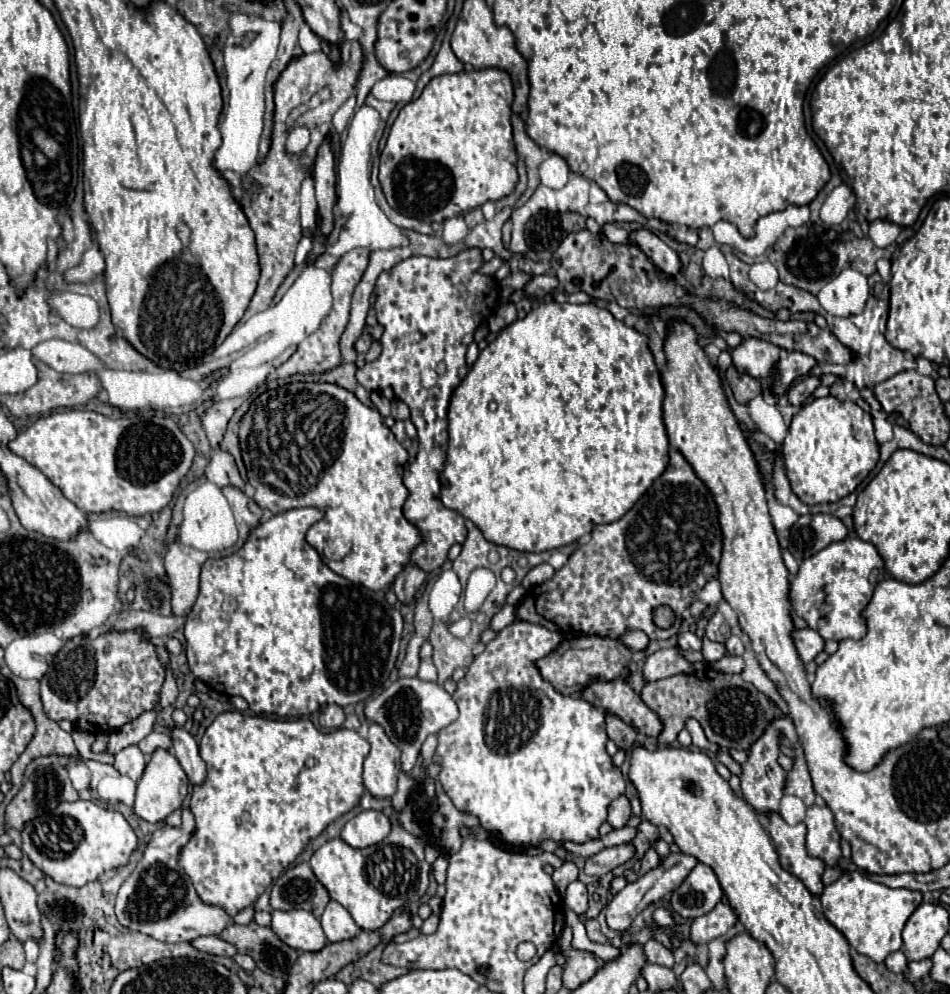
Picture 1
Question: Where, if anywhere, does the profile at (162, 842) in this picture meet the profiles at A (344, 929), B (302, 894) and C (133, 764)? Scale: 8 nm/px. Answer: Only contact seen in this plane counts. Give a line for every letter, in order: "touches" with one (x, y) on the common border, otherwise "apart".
A: apart
B: apart
C: apart

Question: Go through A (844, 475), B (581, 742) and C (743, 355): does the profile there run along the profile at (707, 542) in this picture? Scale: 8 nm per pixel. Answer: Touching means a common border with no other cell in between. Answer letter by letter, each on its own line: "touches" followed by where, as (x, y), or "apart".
A: apart
B: touches (542, 626)
C: apart

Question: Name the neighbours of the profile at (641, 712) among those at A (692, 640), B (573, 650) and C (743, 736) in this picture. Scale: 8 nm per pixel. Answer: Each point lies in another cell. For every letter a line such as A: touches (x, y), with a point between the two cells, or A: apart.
A: apart
B: touches (602, 680)
C: touches (653, 711)

